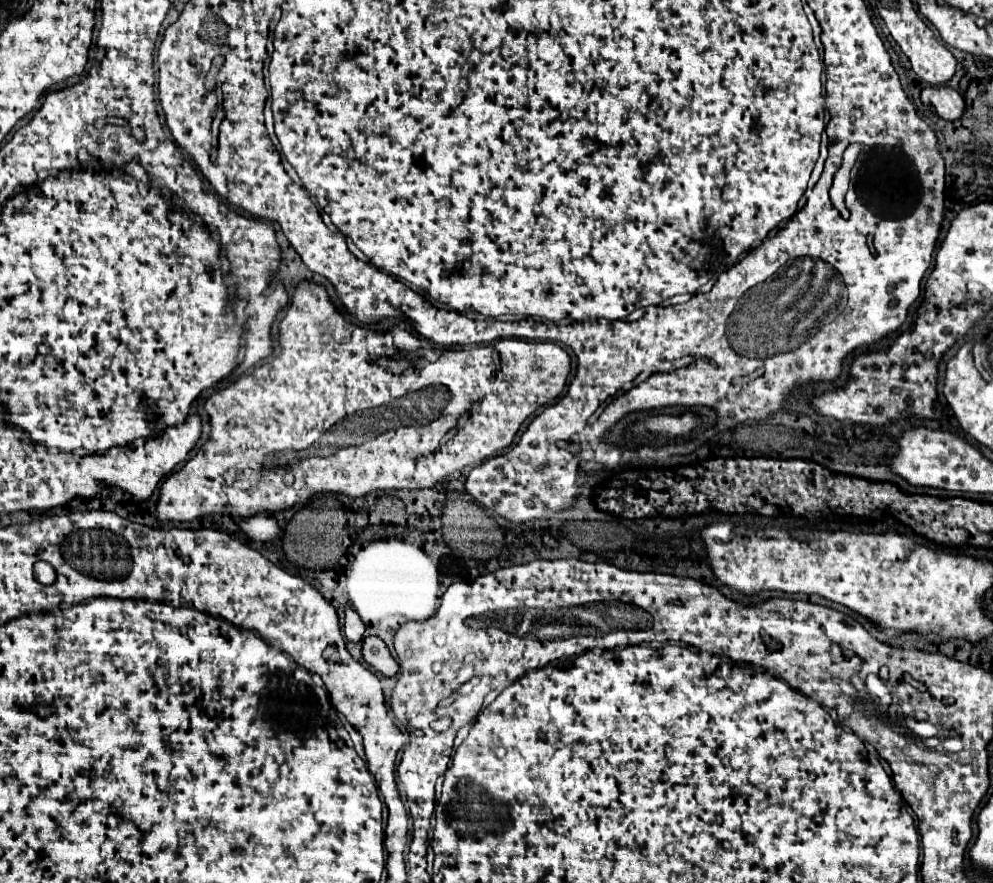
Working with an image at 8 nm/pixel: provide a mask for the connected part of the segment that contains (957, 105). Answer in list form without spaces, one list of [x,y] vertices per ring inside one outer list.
[[[924,87],[922,89],[922,103],[930,111],[934,111],[938,117],[946,121],[956,121],[964,113],[964,99],[962,95],[952,87]]]

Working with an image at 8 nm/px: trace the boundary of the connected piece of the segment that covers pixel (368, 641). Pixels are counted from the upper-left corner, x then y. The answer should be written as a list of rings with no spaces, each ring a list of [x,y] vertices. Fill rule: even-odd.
[[[364,637],[362,657],[372,669],[380,671],[386,677],[394,677],[398,673],[398,669],[400,669],[396,659],[390,655],[386,643],[380,637]]]

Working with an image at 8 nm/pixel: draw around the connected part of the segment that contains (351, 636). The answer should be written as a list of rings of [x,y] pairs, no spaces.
[[[346,609],[346,617],[344,617],[344,635],[348,641],[356,643],[362,641],[364,637],[364,623],[358,617],[358,613],[354,609]]]

